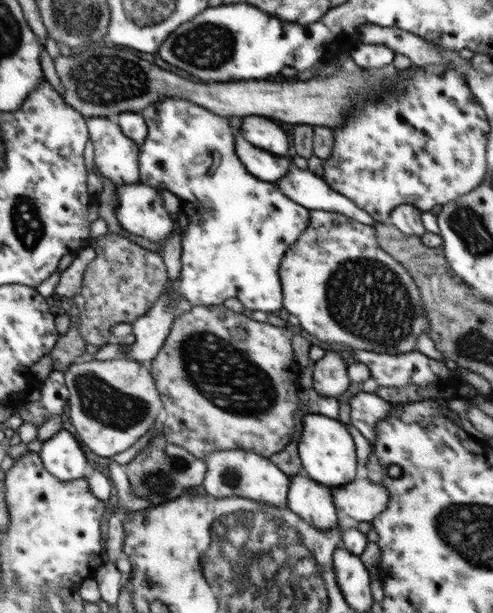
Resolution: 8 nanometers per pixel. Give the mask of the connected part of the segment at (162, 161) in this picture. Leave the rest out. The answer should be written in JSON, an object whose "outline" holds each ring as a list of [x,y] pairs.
{"outline":[[[172,96],[148,105],[140,113],[146,120],[147,136],[138,155],[139,182],[176,194],[181,200],[182,212],[185,212],[189,219],[189,227],[182,235],[180,279],[174,284],[168,281],[158,301],[132,323],[133,334],[129,340],[129,352],[122,349],[120,346],[122,342],[107,344],[94,354],[94,359],[106,361],[129,358],[149,365],[162,348],[176,318],[176,309],[172,307],[172,296],[182,296],[193,306],[218,305],[229,297],[237,297],[248,312],[254,310],[272,313],[282,309],[280,265],[286,250],[306,230],[310,215],[308,209],[293,200],[288,200],[276,183],[259,180],[242,165],[236,155],[235,134],[230,129],[226,117],[214,114],[191,101],[174,99]]]}

